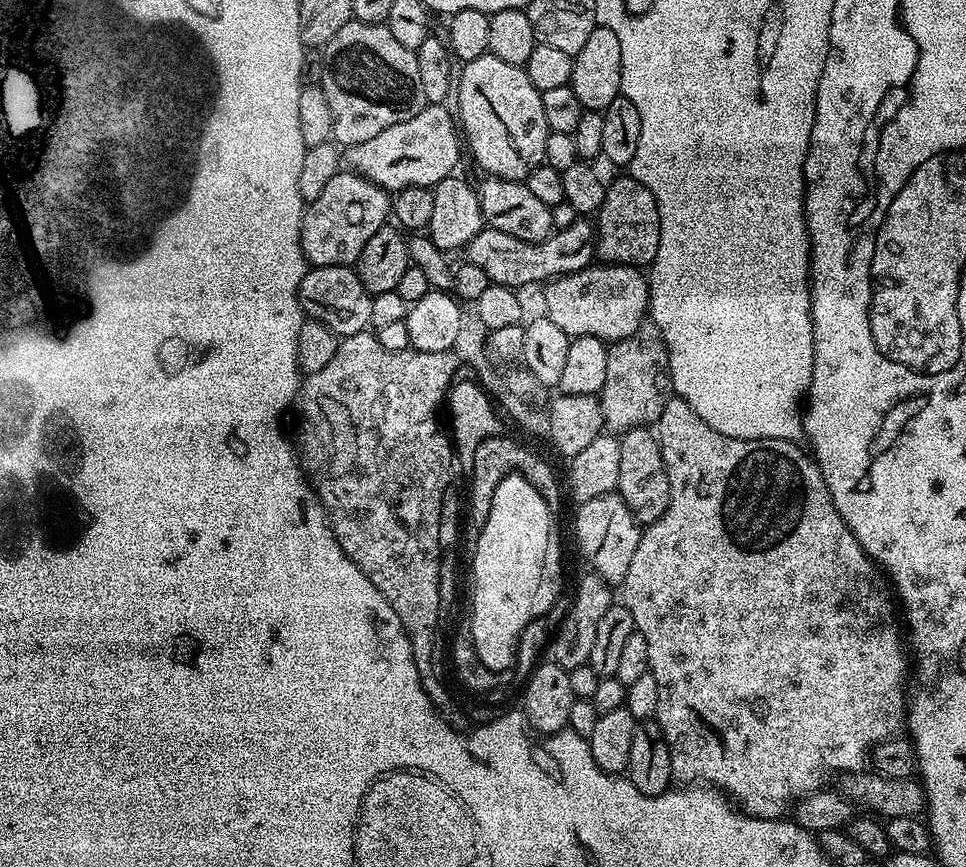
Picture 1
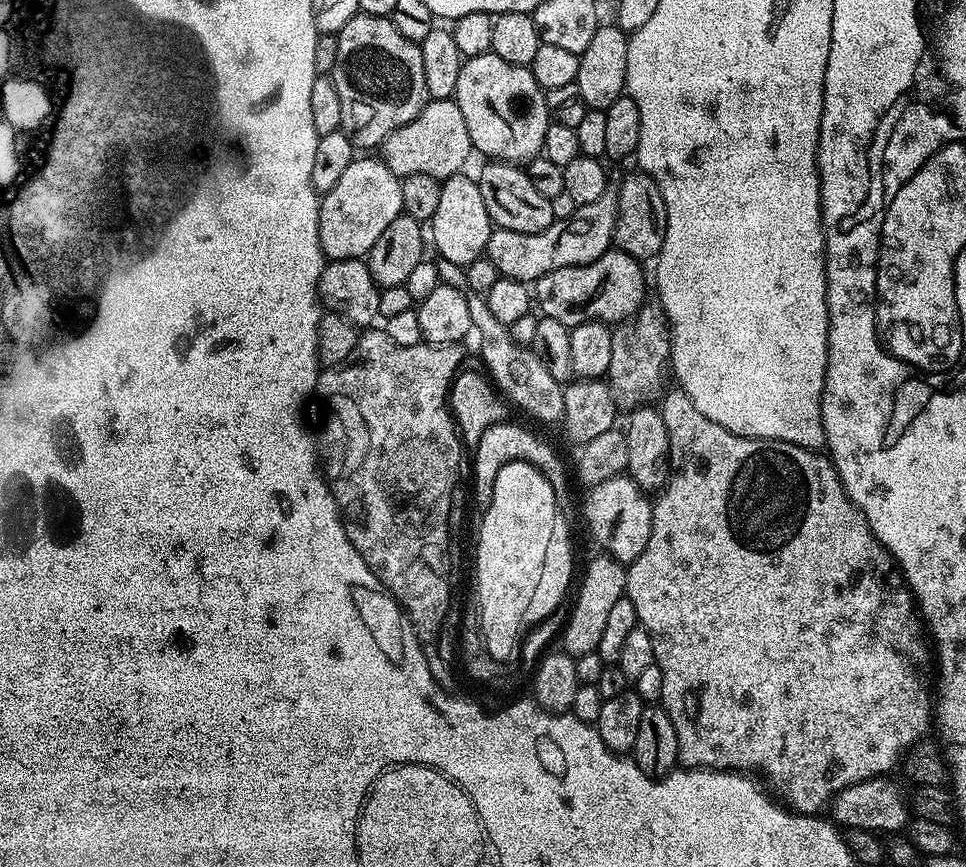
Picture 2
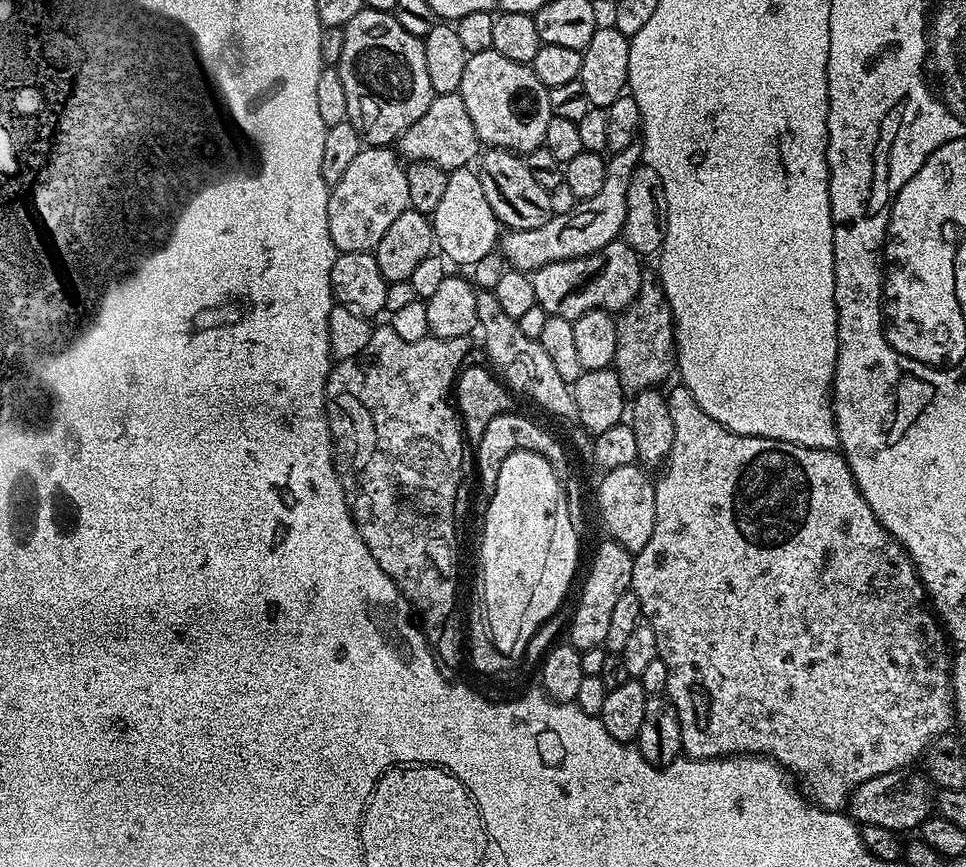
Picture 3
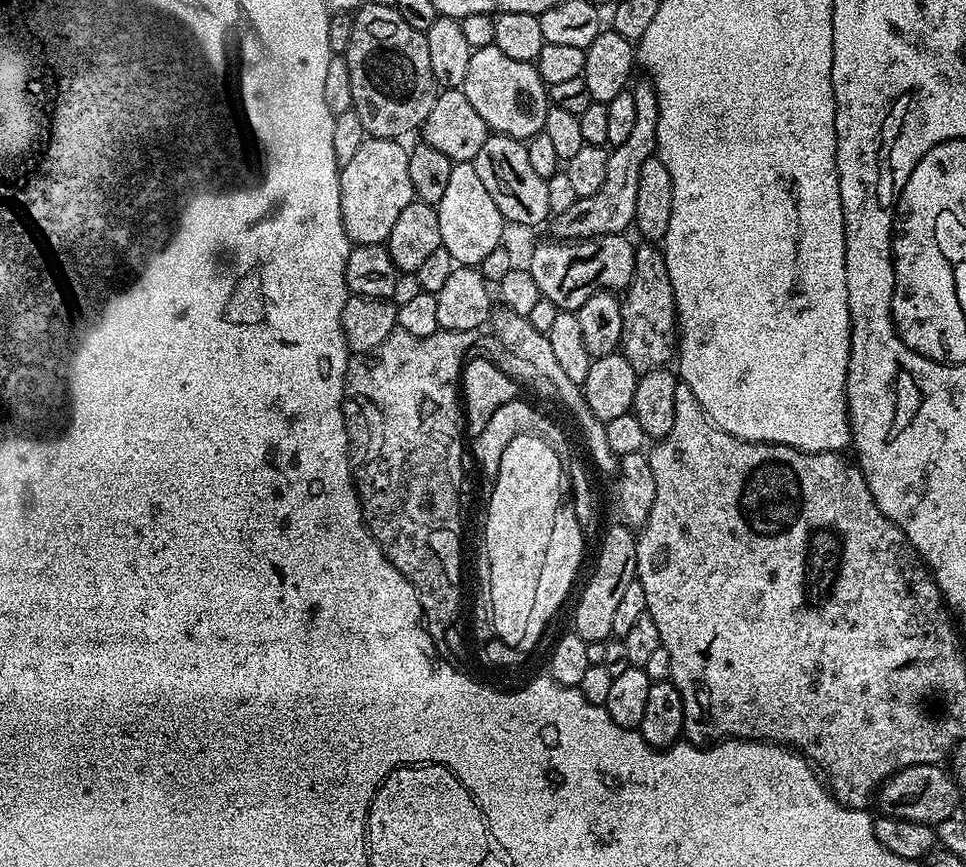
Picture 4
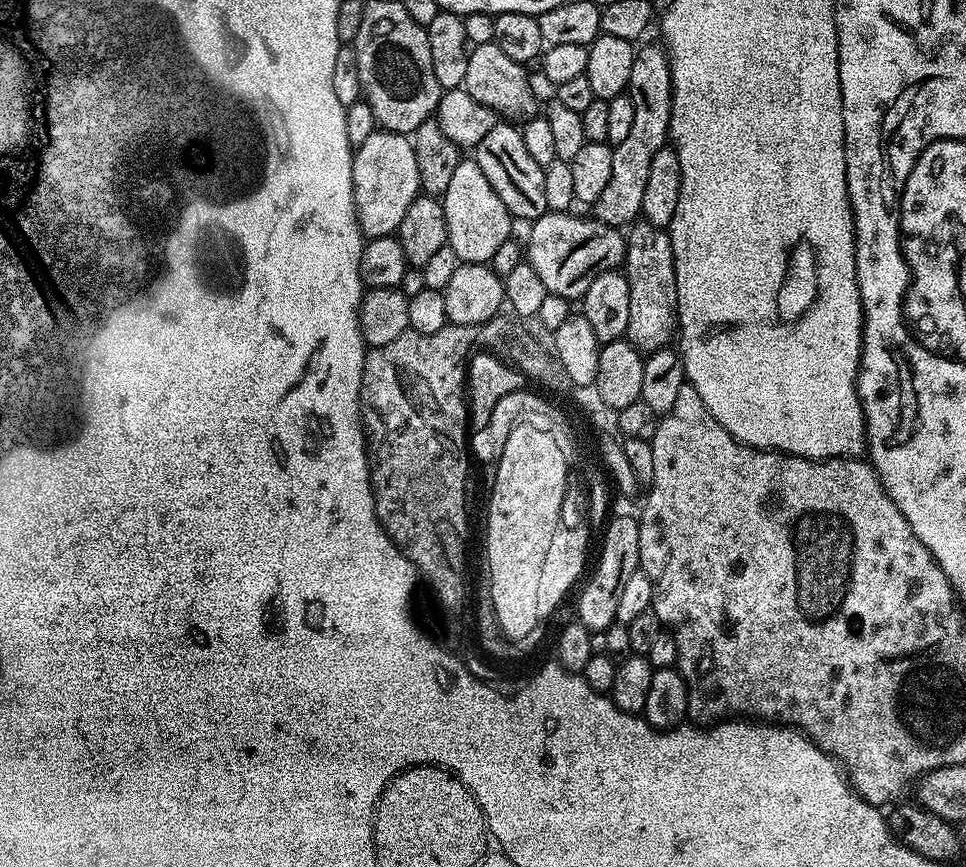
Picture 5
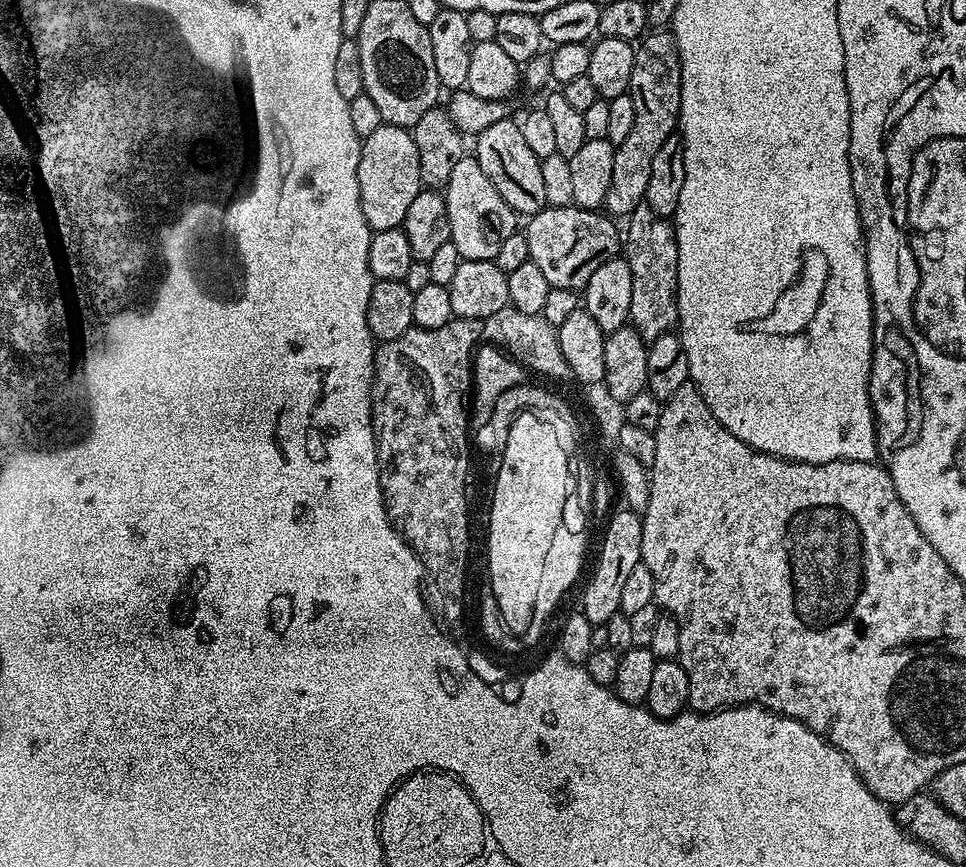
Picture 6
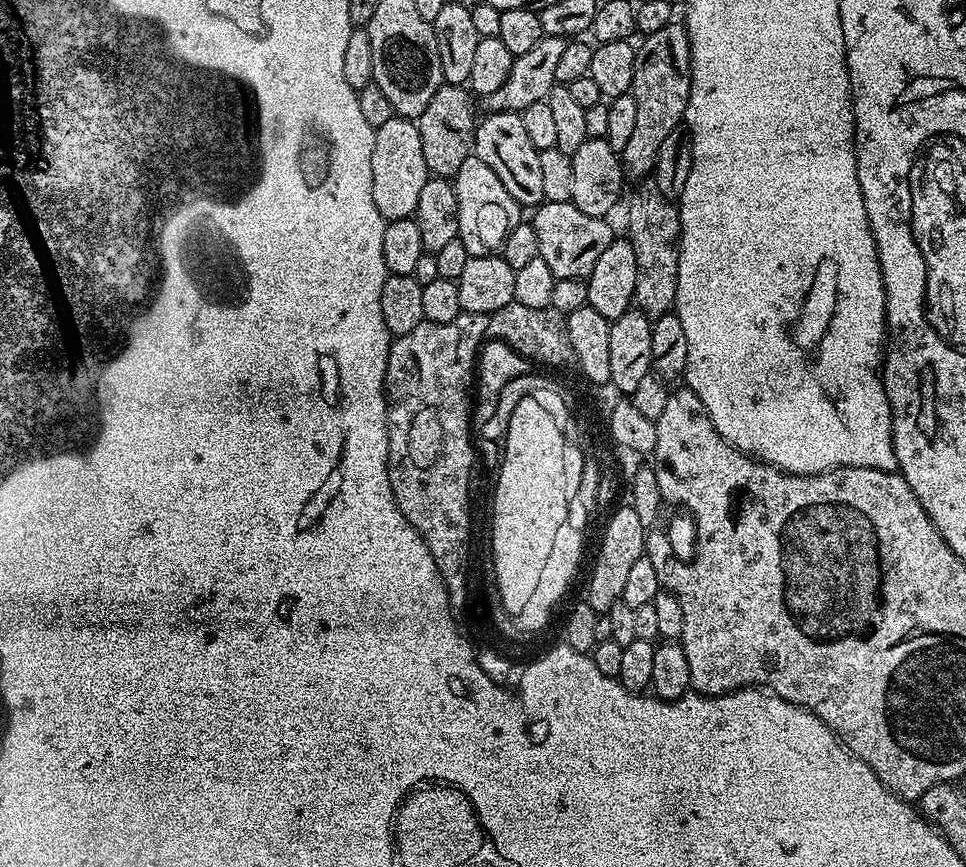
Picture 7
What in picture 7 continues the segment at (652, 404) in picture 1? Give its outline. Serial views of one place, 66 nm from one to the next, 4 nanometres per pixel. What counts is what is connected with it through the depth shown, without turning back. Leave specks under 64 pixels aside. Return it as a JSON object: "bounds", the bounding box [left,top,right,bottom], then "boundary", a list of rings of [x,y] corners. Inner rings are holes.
{"bounds":[626,182,680,318],"boundary":[[[644,182],[628,200],[628,232],[626,239],[634,246],[634,258],[638,262],[638,278],[634,286],[634,304],[650,318],[665,316],[676,306],[678,294],[678,254],[680,253],[680,209],[669,197],[656,188],[655,183]]]}

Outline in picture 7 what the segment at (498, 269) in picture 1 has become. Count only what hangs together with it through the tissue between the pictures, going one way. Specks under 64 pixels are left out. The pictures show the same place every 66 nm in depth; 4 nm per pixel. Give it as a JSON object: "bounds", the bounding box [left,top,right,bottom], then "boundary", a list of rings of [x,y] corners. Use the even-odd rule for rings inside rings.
{"bounds":[622,22,692,177],"boundary":[[[673,22],[643,37],[636,48],[631,94],[638,102],[634,131],[622,153],[622,167],[629,177],[644,176],[656,166],[658,152],[666,136],[681,127],[690,94],[692,55],[688,32],[683,23]]]}

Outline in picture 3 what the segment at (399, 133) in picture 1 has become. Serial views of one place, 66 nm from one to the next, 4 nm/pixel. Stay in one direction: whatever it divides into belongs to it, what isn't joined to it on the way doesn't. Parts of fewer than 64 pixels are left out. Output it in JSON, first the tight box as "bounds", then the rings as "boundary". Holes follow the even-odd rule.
{"bounds":[398,94,480,172],"boundary":[[[460,94],[435,95],[426,114],[404,131],[398,141],[398,150],[409,161],[426,160],[447,172],[467,167],[470,160],[477,157],[480,143]]]}

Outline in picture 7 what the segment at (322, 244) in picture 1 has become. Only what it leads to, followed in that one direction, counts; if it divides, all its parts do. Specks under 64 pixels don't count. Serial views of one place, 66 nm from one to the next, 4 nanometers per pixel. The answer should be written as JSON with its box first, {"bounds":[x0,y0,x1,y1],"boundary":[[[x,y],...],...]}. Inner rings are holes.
{"bounds":[370,114,430,221],"boundary":[[[394,114],[390,118],[390,122],[382,122],[382,126],[376,129],[374,154],[370,158],[370,174],[372,175],[374,206],[378,206],[378,210],[384,215],[385,221],[409,219],[418,206],[418,197],[422,194],[422,186],[426,186],[426,182],[430,178],[426,158],[422,154],[420,129],[415,119]]]}

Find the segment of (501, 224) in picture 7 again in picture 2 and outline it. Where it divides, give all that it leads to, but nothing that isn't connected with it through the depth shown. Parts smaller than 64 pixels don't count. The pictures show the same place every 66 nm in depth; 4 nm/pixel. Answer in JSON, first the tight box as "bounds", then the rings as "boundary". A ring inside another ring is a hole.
{"bounds":[430,174,493,266],"boundary":[[[457,174],[441,183],[442,194],[438,198],[438,210],[434,210],[430,221],[430,244],[437,248],[438,256],[450,262],[467,266],[481,259],[488,247],[488,239],[493,230],[492,219],[482,202],[482,190],[475,179],[467,174]]]}

